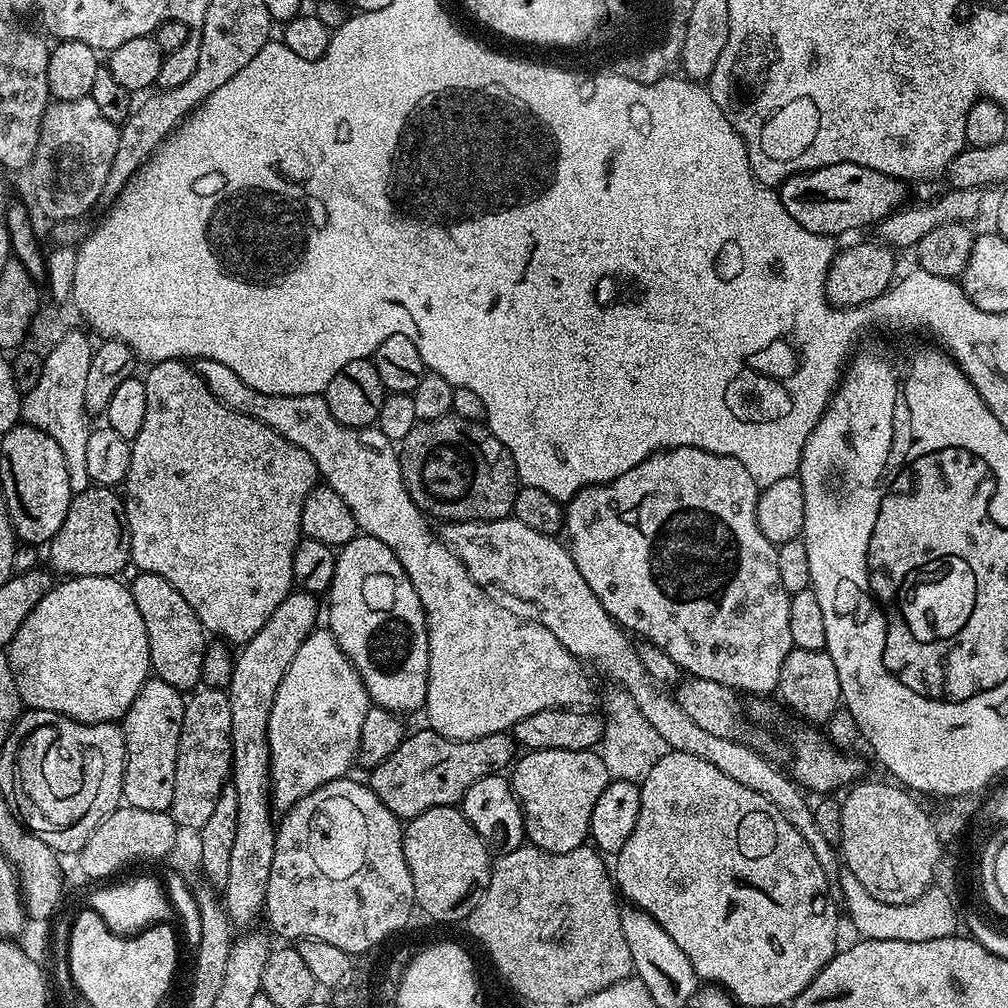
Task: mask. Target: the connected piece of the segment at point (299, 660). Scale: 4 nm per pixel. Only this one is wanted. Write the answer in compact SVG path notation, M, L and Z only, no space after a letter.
M317 627L308 635L306 642L298 646L298 654L294 662L290 662L270 710L268 755L272 757L273 789L292 788L300 783L301 793L313 792L331 780L347 777L348 767L352 763L355 765L358 760L362 718L366 718L369 707L368 691L356 667L346 658L327 627Z

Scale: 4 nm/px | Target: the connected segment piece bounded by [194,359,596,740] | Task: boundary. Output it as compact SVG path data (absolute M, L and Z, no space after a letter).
M197 359L194 367L202 378L202 382L206 382L210 394L214 394L214 398L218 398L218 402L222 402L227 408L234 410L238 414L246 414L250 418L261 420L266 426L273 428L282 438L286 438L294 446L306 450L306 454L310 454L310 458L316 464L319 479L327 487L333 488L338 494L338 498L342 498L342 502L346 502L346 506L350 506L350 514L354 514L357 529L363 535L378 538L378 542L390 546L394 558L398 558L398 562L402 562L402 570L406 570L406 574L410 578L410 582L414 586L414 590L424 607L424 617L428 619L428 693L424 699L423 711L425 713L428 712L427 727L431 731L438 733L440 736L445 736L447 740L477 740L478 738L486 738L490 734L498 734L499 732L508 732L515 729L516 724L522 722L522 718L530 718L530 714L538 714L538 710L550 710L551 708L588 710L593 707L592 703L596 700L596 692L588 682L587 674L584 673L585 665L577 660L575 656L572 656L570 650L566 650L562 646L562 642L558 642L558 638L554 638L554 634L550 634L550 630L546 630L541 624L536 623L535 619L519 620L510 609L503 608L500 604L495 604L488 597L491 595L474 582L474 578L468 573L466 566L453 554L451 548L444 543L437 533L436 536L432 533L432 528L428 525L430 523L429 517L420 511L419 506L410 498L408 487L404 485L404 475L400 473L400 458L397 445L393 441L388 440L386 434L382 434L379 428L375 426L351 428L345 424L339 424L334 418L334 414L330 414L323 395L275 396L274 394L262 394L258 390L246 386L246 382L242 382L242 378L238 378L238 374L234 374L234 370L230 370L230 366L222 366L222 362Z

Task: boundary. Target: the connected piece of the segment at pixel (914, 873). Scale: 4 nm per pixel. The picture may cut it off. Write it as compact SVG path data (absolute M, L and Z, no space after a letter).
M856 782L847 789L848 797L843 797L842 830L840 831L839 855L847 875L853 876L867 895L878 902L887 904L909 904L928 891L936 876L936 868L941 860L936 857L936 841L933 839L937 825L932 823L928 812L919 804L917 797L909 789L896 782L888 784L864 784Z

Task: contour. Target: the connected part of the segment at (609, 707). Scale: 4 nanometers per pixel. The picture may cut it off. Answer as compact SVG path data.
M623 690L616 692L606 704L603 738L598 745L598 751L611 779L641 783L671 748L662 738L662 734L650 725L646 716L638 709L632 696Z

